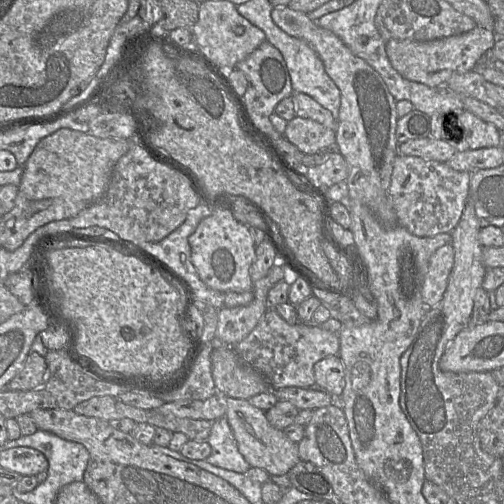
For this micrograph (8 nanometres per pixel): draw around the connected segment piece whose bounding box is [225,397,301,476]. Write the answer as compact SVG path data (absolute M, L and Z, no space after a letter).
M227 397L225 416L236 439L239 452L251 467L262 468L270 476L282 476L301 460L298 443L291 441L283 430L273 427L268 422L265 411L253 406L247 399Z

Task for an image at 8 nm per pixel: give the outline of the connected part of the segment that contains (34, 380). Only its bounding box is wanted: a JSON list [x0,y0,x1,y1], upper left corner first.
[7,352,48,391]

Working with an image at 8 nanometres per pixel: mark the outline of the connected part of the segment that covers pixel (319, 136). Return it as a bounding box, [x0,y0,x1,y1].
[283,117,336,154]

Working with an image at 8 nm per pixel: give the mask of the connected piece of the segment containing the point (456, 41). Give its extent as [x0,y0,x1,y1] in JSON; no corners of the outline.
[386,26,497,87]

